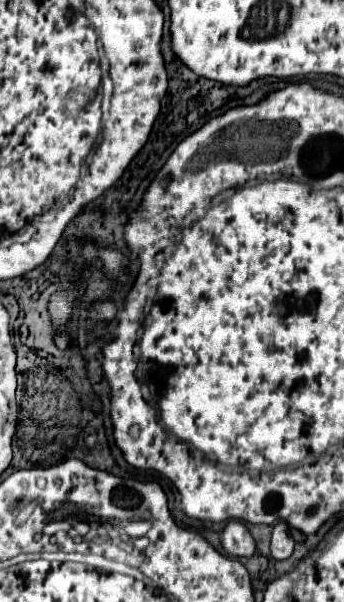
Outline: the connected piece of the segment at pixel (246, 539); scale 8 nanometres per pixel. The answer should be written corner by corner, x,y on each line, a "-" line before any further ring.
229,521
221,533
223,549
233,557
253,557
257,551
255,539
241,521

